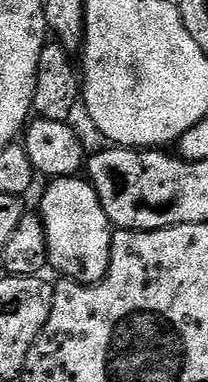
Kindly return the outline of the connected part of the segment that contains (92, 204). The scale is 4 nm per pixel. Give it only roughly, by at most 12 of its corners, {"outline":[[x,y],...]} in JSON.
{"outline":[[57,177],[38,212],[48,264],[96,285],[114,226],[92,182]]}

